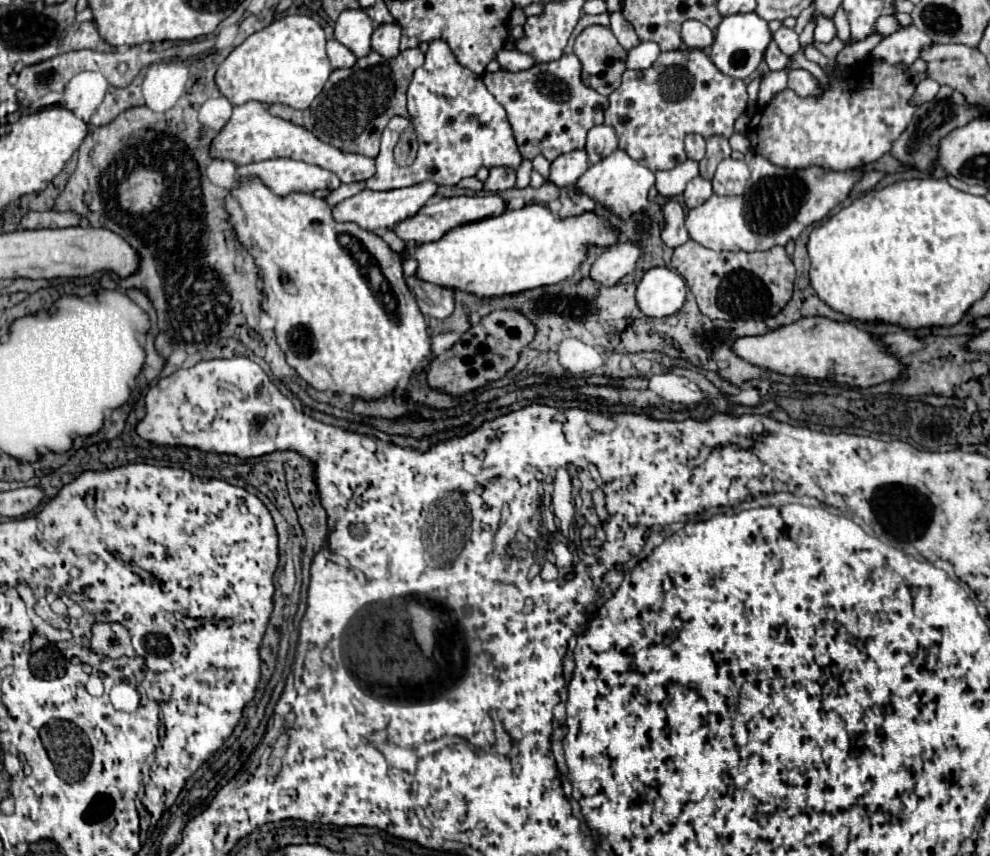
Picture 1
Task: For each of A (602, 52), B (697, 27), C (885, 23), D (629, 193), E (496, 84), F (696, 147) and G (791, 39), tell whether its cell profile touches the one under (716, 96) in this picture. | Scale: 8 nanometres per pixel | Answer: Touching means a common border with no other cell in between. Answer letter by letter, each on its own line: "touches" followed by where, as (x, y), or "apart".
A: touches (619, 84)
B: touches (694, 48)
C: apart
D: touches (636, 159)
E: touches (606, 109)
F: touches (684, 139)
G: apart

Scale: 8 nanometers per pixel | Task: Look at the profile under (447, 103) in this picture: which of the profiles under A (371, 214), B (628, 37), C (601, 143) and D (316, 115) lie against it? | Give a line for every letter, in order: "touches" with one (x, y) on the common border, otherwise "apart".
A: touches (404, 187)
B: apart
C: apart
D: touches (406, 107)

